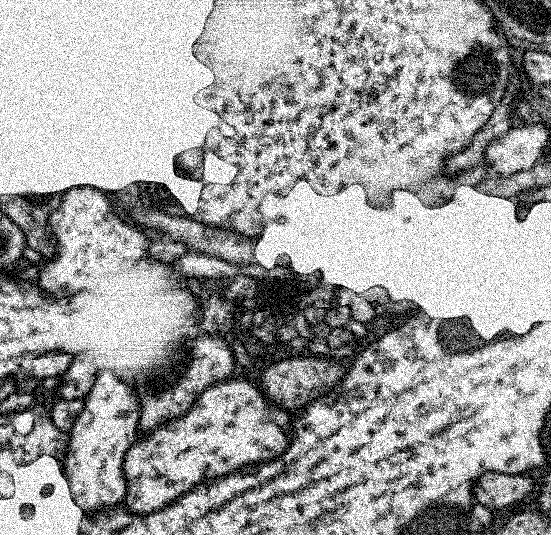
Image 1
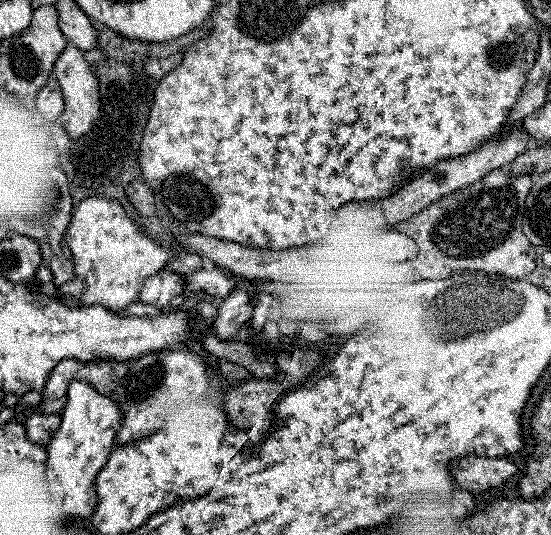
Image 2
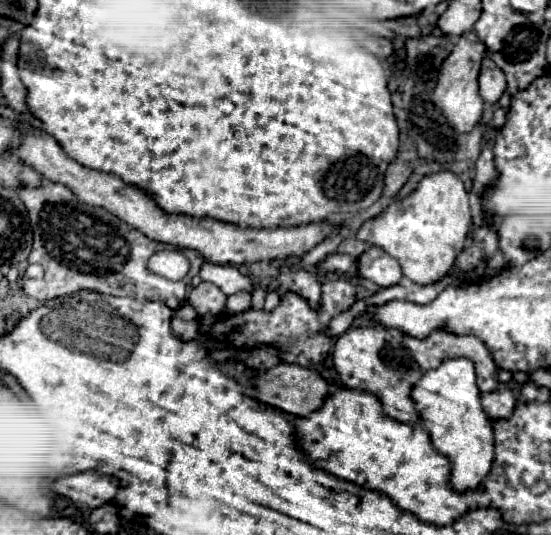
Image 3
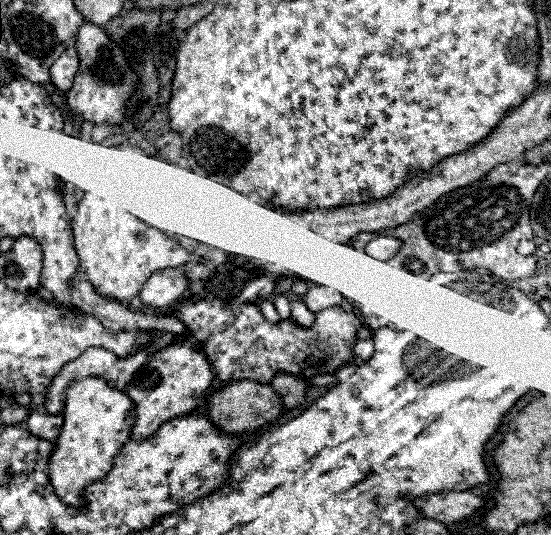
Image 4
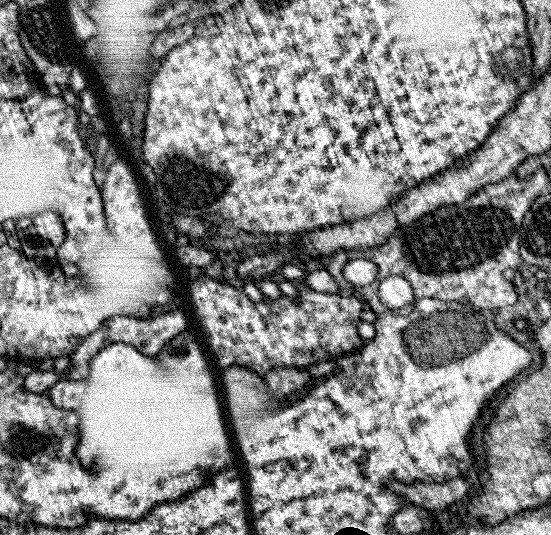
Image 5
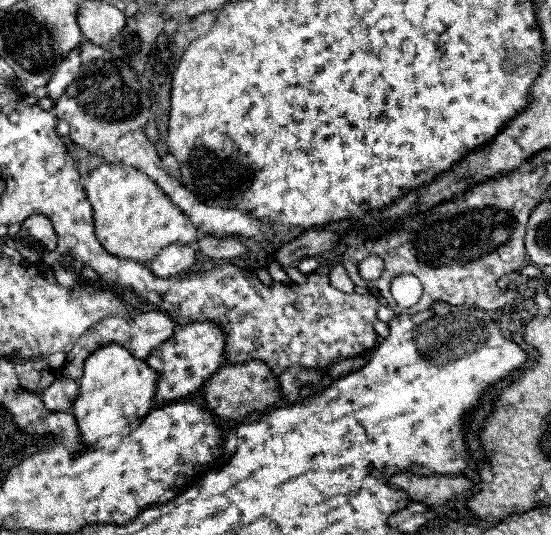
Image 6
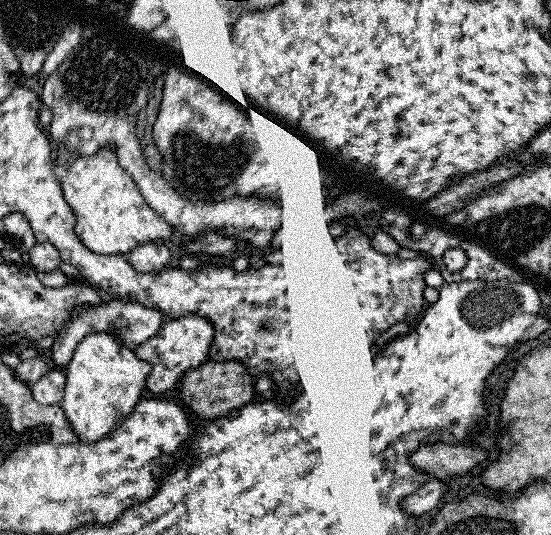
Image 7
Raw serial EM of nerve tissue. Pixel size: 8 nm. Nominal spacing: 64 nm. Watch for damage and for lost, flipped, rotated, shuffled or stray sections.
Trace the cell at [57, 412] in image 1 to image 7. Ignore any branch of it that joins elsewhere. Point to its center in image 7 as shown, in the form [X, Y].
[50, 390]

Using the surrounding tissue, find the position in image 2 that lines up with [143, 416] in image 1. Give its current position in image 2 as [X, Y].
[116, 436]

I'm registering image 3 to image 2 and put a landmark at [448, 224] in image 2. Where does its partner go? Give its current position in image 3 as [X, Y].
[110, 242]

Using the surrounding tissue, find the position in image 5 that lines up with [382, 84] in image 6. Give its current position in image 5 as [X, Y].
[372, 87]

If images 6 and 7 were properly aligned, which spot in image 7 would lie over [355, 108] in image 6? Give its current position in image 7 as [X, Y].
[354, 138]

